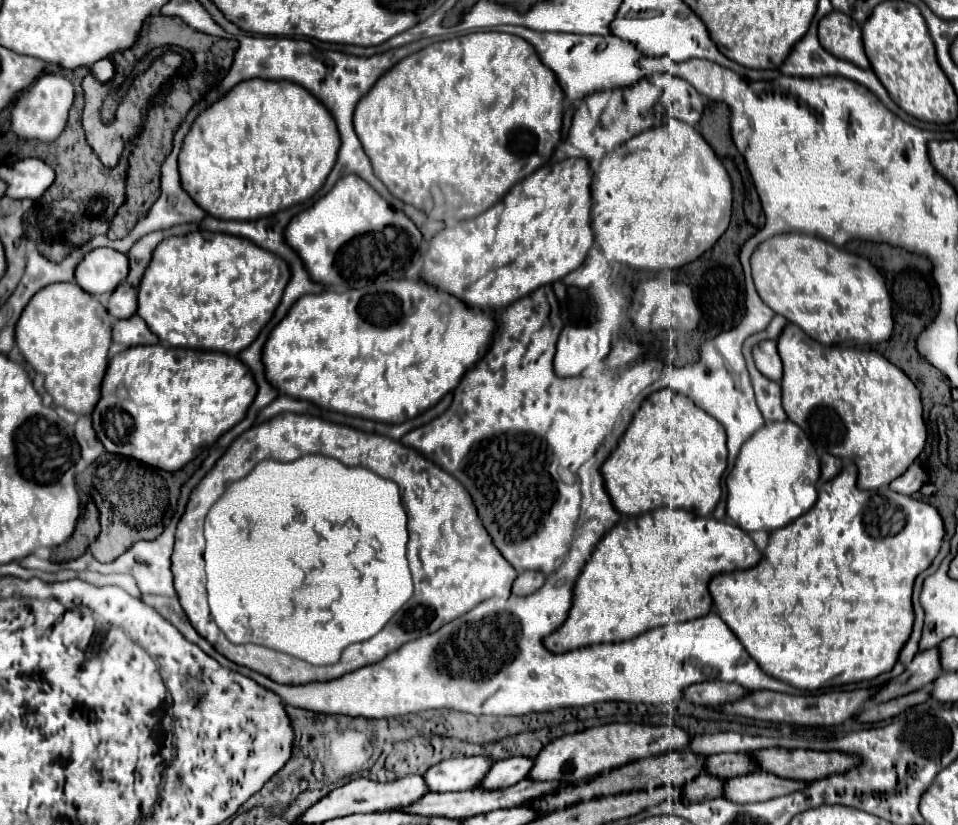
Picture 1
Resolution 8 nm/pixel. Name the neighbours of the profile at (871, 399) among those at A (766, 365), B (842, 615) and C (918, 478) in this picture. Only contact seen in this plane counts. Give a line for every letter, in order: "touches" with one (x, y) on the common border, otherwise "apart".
A: touches (780, 359)
B: touches (857, 478)
C: touches (903, 472)

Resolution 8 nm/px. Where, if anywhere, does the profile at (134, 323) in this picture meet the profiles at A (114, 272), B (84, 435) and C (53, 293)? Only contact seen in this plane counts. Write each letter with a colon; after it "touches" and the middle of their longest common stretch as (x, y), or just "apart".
A: apart
B: apart
C: touches (110, 329)

